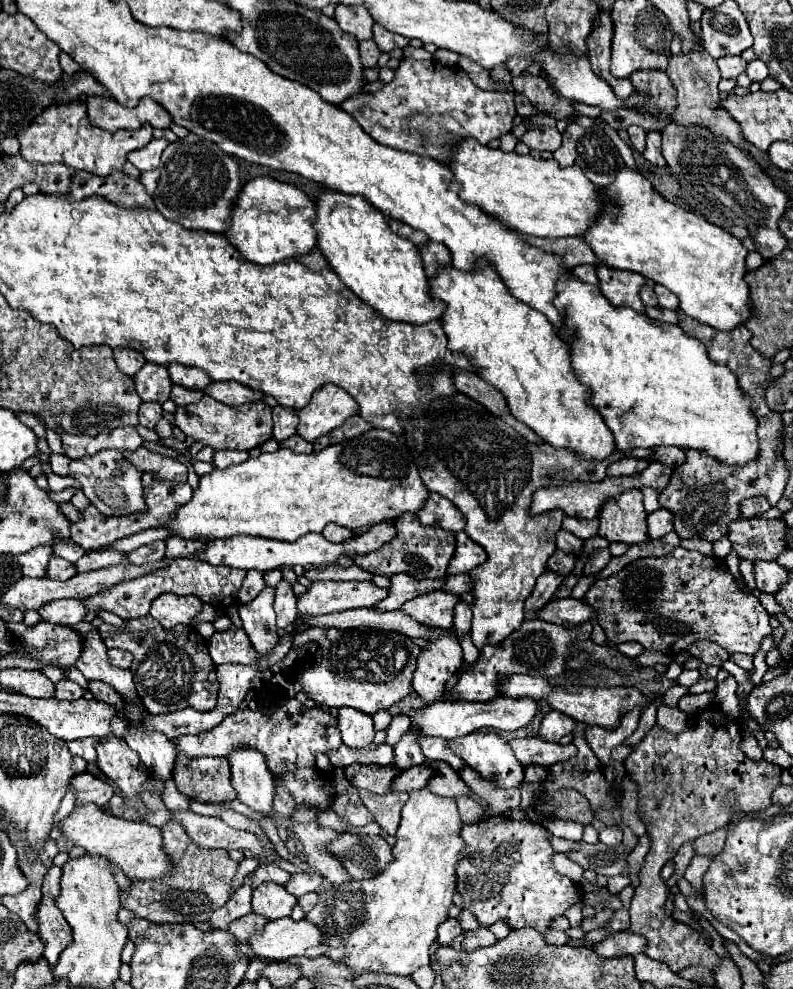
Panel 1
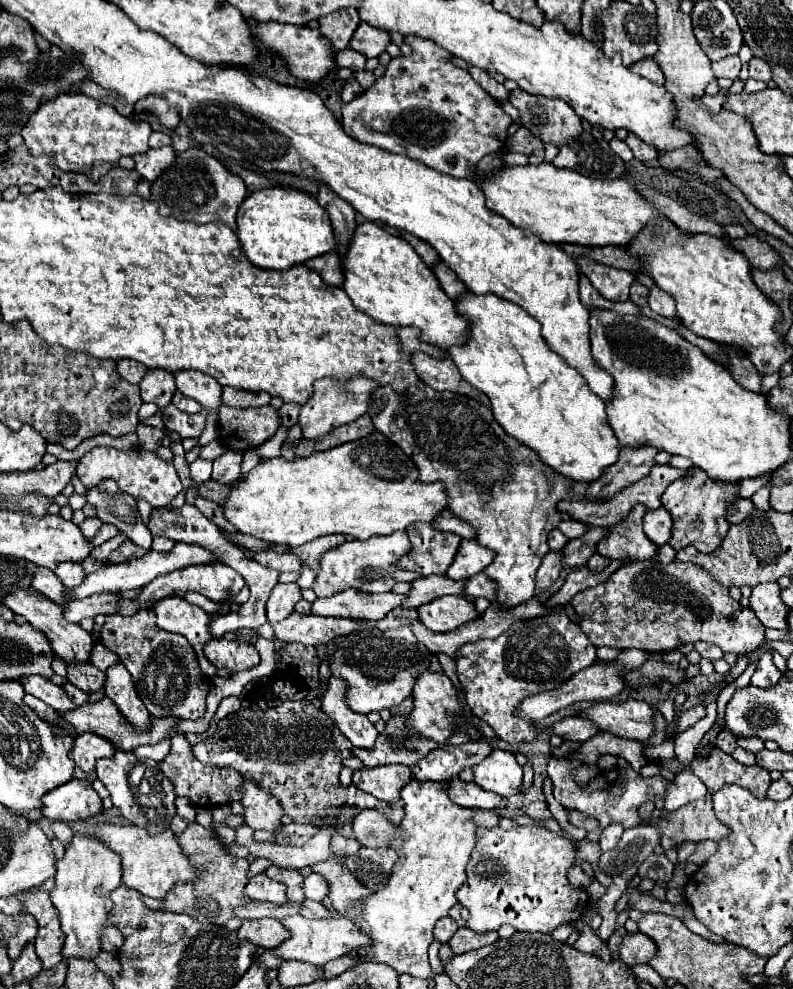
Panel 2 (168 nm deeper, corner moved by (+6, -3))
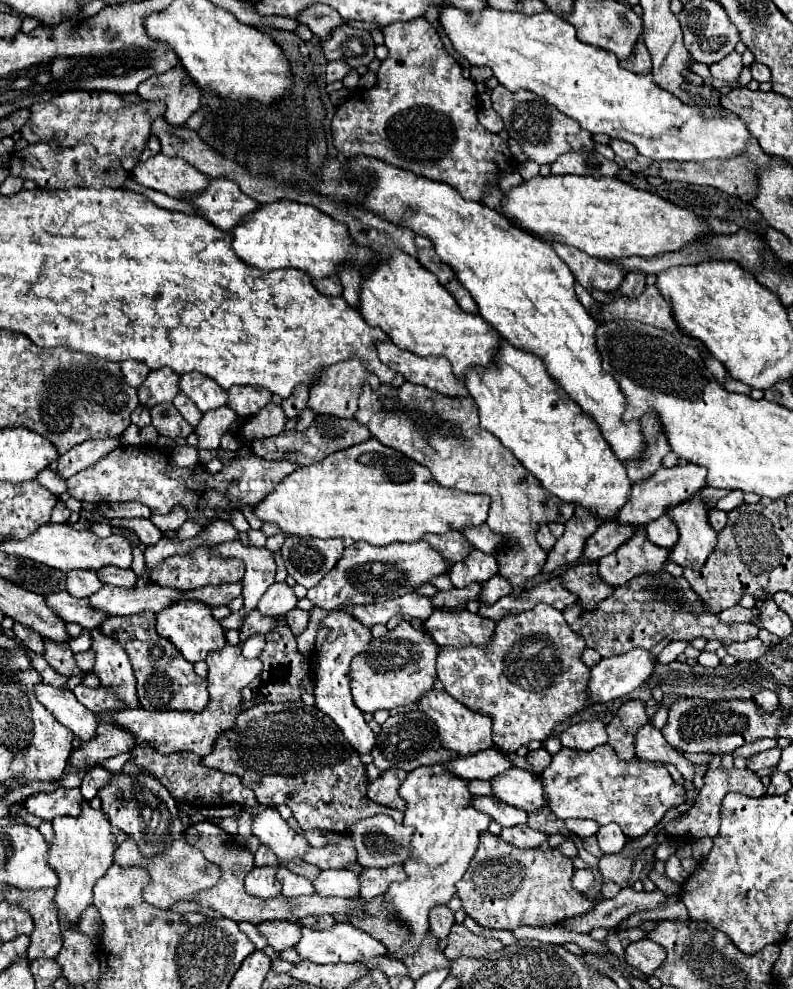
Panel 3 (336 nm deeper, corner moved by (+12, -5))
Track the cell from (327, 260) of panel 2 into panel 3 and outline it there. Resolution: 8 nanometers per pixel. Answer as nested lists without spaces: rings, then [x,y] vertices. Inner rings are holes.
[[[338,275],[320,279],[320,281],[312,281],[312,283],[314,283],[314,287],[316,287],[320,293],[324,293],[324,295],[332,295],[332,297],[342,295],[342,283],[340,283]]]

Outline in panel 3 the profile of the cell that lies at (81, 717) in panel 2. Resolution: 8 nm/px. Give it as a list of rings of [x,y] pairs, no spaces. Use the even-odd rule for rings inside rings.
[[[226,645],[218,653],[210,653],[206,657],[208,663],[208,691],[210,703],[200,713],[188,711],[144,711],[144,709],[126,709],[126,711],[112,711],[100,713],[98,721],[114,721],[116,725],[128,729],[138,737],[138,743],[148,741],[156,747],[158,753],[174,753],[174,751],[192,751],[200,757],[208,755],[214,749],[216,739],[232,729],[236,723],[238,713],[242,711],[242,689],[254,681],[260,671],[262,663],[258,659],[246,659],[240,647]]]

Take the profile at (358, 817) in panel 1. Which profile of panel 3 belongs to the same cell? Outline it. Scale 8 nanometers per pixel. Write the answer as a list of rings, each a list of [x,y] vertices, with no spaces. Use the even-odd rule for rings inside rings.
[[[374,815],[354,825],[350,837],[356,843],[362,867],[404,865],[410,857],[412,827],[396,823],[388,815]]]

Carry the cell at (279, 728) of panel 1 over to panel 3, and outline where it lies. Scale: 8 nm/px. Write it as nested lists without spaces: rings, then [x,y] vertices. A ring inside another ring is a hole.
[[[302,701],[262,703],[252,709],[246,709],[244,713],[238,715],[234,729],[230,729],[228,733],[222,733],[222,737],[214,745],[214,751],[208,757],[202,757],[202,761],[206,767],[238,775],[242,783],[256,793],[258,803],[268,807],[288,805],[292,809],[292,817],[300,823],[304,831],[316,827],[316,829],[348,835],[352,833],[352,823],[378,813],[390,815],[398,823],[402,823],[404,819],[404,813],[378,805],[368,799],[366,767],[360,761],[360,755],[356,753],[356,749],[350,747],[350,743],[344,739],[338,725],[328,715],[324,715],[316,707],[308,707]]]

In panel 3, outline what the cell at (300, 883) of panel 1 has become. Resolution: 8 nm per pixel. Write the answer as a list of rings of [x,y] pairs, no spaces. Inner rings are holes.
[[[350,869],[322,871],[314,887],[322,897],[356,897],[360,895],[360,877]]]

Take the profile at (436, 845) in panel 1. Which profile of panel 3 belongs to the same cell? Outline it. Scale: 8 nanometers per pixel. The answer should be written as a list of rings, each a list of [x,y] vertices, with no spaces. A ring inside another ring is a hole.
[[[430,765],[424,769],[414,769],[412,773],[408,773],[406,781],[400,787],[400,795],[406,801],[406,813],[404,813],[404,825],[414,825],[416,833],[412,835],[412,857],[404,863],[404,871],[408,873],[408,879],[404,883],[392,883],[388,893],[386,893],[386,901],[388,901],[388,909],[396,911],[398,917],[408,925],[408,929],[412,929],[412,939],[398,951],[398,953],[388,953],[394,959],[404,959],[408,953],[412,953],[422,937],[428,933],[428,913],[434,905],[446,905],[450,901],[450,897],[456,893],[456,881],[460,881],[478,849],[478,837],[482,831],[488,829],[492,817],[476,811],[472,807],[472,799],[474,795],[468,791],[468,779],[460,779],[452,773],[446,773],[444,765]]]

